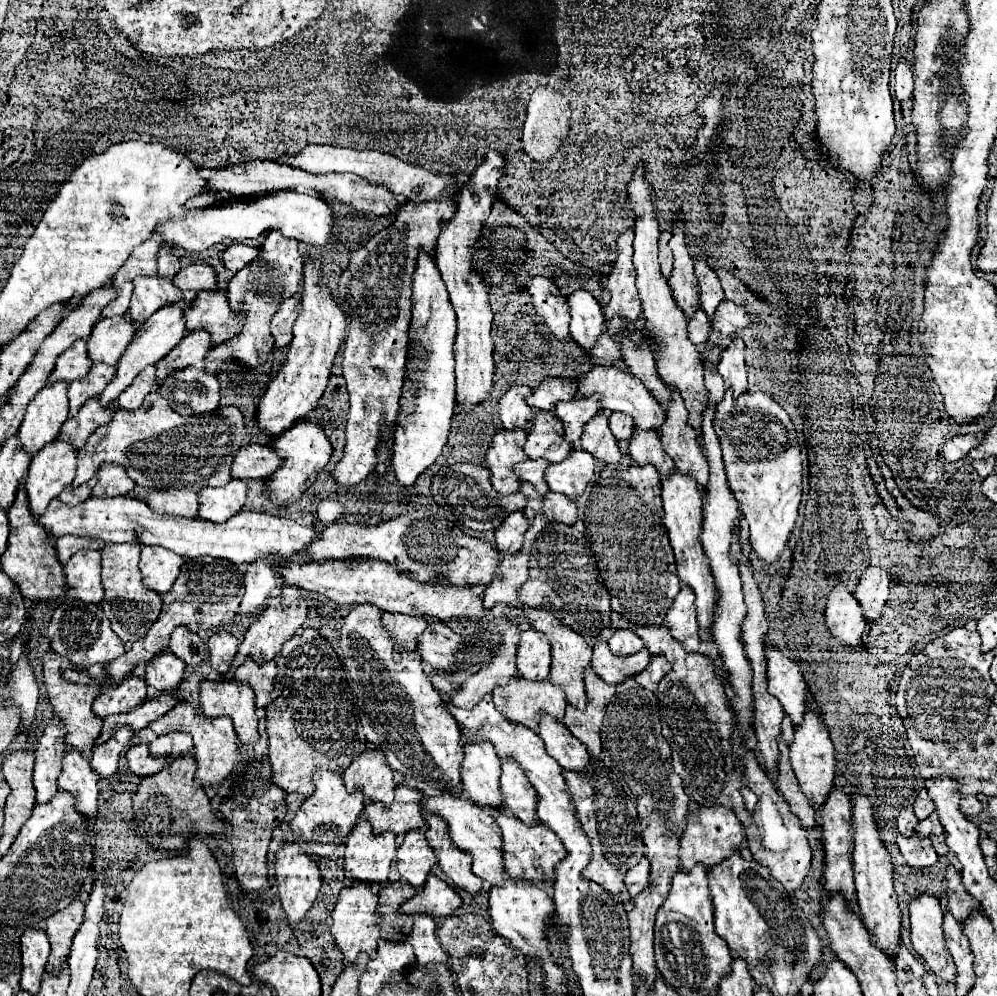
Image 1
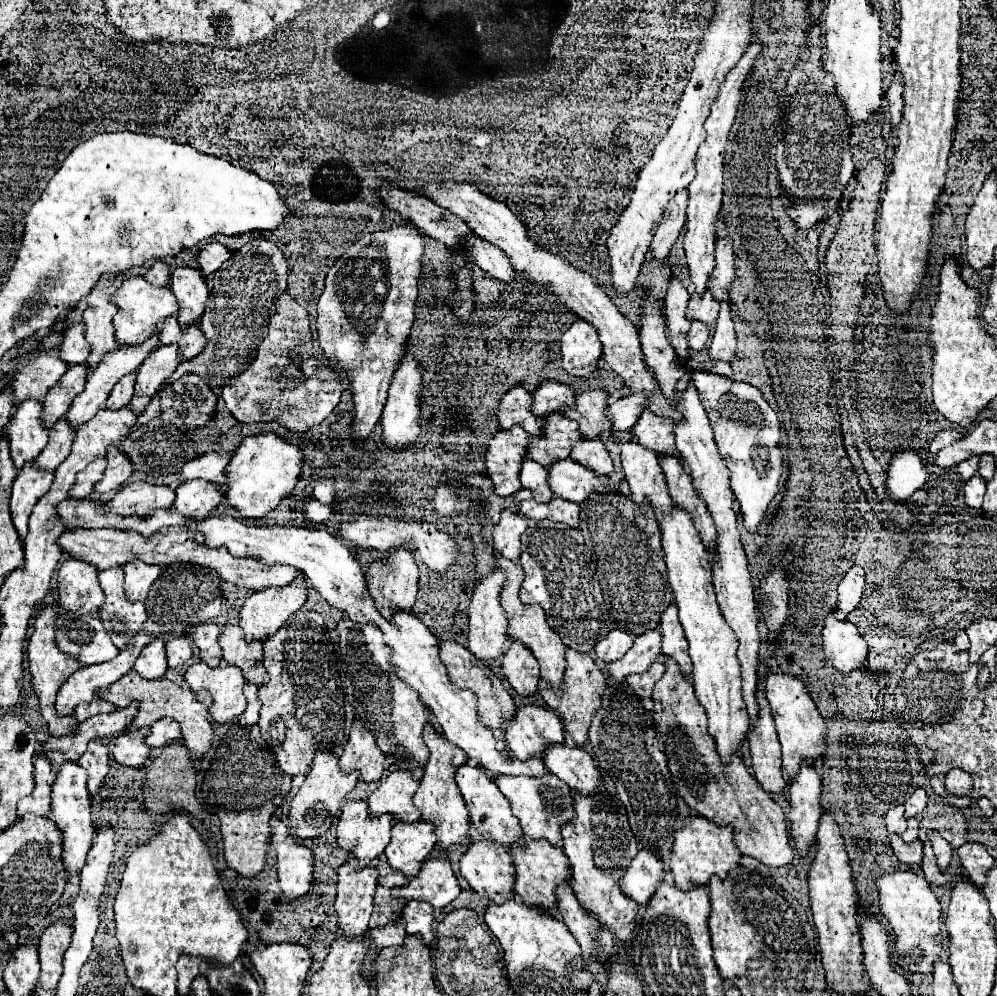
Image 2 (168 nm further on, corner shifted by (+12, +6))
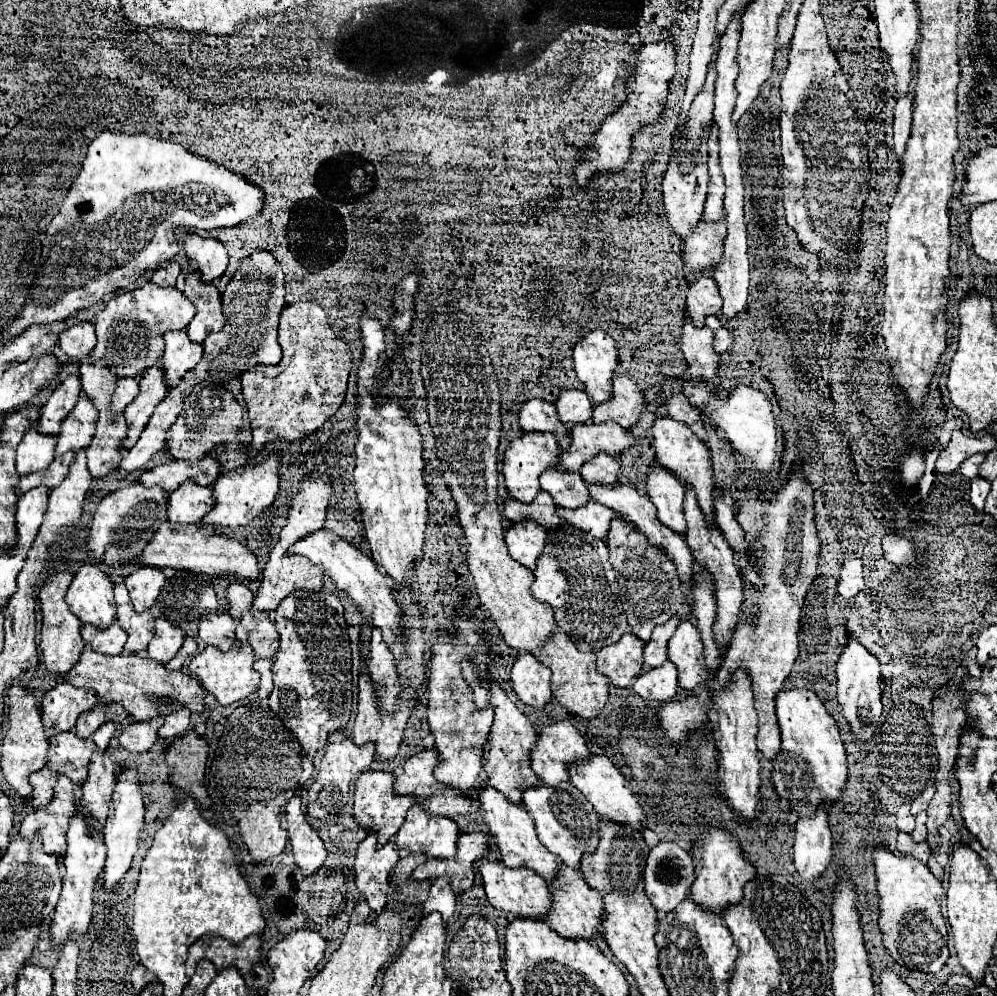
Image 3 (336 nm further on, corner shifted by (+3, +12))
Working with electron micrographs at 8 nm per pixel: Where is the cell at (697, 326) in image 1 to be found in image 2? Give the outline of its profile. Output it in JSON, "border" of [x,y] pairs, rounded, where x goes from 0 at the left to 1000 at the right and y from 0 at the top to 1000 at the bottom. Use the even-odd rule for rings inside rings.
{"border":[[[696,322],[694,330],[692,330],[692,334],[690,334],[692,350],[696,350],[696,352],[706,350],[706,348],[708,348],[708,342],[710,342],[710,336],[712,336],[710,326],[706,326],[706,324],[702,324],[702,322]]]}

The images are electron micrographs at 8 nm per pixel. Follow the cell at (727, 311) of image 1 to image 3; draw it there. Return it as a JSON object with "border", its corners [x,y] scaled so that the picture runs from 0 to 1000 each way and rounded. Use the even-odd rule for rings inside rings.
{"border":[[[701,278],[689,292],[689,316],[695,326],[705,328],[709,316],[719,316],[723,312],[723,298],[719,284],[713,278]]]}

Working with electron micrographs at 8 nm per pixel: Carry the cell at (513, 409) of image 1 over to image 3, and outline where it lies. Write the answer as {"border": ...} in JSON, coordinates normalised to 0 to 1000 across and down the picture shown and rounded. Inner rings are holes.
{"border":[[[533,401],[525,405],[521,425],[525,433],[551,433],[559,439],[561,449],[571,449],[571,431],[559,421],[557,407],[545,401]]]}

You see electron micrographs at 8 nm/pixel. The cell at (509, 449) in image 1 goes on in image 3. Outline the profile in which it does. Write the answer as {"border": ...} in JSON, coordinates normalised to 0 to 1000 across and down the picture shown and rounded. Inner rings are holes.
{"border":[[[527,433],[523,439],[515,441],[509,451],[507,451],[507,459],[505,459],[505,479],[507,479],[507,487],[509,493],[515,501],[533,505],[539,495],[541,495],[541,477],[553,469],[561,465],[561,455],[563,451],[559,449],[559,441],[551,435],[543,435],[543,433]]]}

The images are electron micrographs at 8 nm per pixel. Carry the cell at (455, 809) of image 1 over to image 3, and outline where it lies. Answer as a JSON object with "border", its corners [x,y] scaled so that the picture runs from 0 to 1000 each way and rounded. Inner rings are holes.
{"border":[[[480,864],[480,877],[484,881],[488,903],[494,911],[507,915],[511,921],[545,921],[553,909],[553,897],[547,887],[537,874],[531,874],[527,870],[507,870],[505,864]]]}

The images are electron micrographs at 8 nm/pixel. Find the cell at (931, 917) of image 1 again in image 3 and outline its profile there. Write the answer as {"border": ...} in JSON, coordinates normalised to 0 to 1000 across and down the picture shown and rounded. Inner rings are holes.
{"border":[[[888,852],[876,856],[876,866],[880,874],[880,895],[882,895],[882,929],[886,937],[886,947],[894,961],[912,973],[926,977],[940,977],[952,963],[950,953],[950,923],[944,915],[946,889],[932,870],[920,862],[904,862]]]}

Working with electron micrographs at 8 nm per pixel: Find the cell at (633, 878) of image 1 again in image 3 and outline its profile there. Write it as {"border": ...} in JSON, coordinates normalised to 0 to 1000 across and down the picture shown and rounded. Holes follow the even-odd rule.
{"border":[[[663,844],[653,852],[649,860],[645,883],[647,883],[647,899],[651,901],[655,911],[667,917],[675,915],[679,907],[683,907],[691,899],[691,893],[695,887],[695,860],[691,854],[687,854],[679,846]]]}

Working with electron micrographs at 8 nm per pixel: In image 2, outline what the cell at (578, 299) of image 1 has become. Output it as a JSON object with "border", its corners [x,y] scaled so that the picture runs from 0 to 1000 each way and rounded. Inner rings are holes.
{"border":[[[580,320],[566,336],[564,336],[564,366],[566,370],[580,381],[592,381],[600,368],[604,346],[600,342],[598,330]]]}

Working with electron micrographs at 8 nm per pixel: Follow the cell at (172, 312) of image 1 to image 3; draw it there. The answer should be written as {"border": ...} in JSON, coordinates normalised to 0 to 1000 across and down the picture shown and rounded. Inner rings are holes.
{"border":[[[81,399],[77,409],[67,417],[67,421],[61,425],[59,443],[55,449],[55,457],[63,457],[67,453],[79,453],[87,449],[95,437],[95,425],[97,425],[97,409],[89,399]]]}

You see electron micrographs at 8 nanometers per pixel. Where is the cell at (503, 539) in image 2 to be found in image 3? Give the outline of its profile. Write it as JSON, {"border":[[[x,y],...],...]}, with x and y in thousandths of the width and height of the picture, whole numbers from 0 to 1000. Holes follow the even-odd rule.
{"border":[[[523,521],[507,533],[507,545],[517,563],[537,571],[537,563],[547,549],[547,537],[547,531],[535,521]]]}

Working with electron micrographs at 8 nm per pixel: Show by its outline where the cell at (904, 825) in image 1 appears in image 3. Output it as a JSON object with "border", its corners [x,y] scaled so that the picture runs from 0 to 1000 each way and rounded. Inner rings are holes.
{"border":[[[908,806],[908,808],[904,808],[902,810],[902,834],[908,834],[908,836],[914,836],[916,832],[918,832],[918,820],[914,818],[914,814],[912,814],[912,808]]]}

